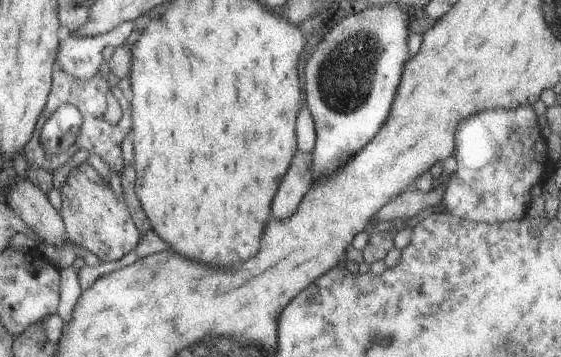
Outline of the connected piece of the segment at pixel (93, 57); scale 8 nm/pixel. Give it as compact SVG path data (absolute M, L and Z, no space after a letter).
M126 21L112 27L108 32L94 36L78 36L63 32L55 54L56 64L61 71L77 79L88 80L97 72L103 59L98 55L106 46L116 48L122 45L130 31L133 21Z

